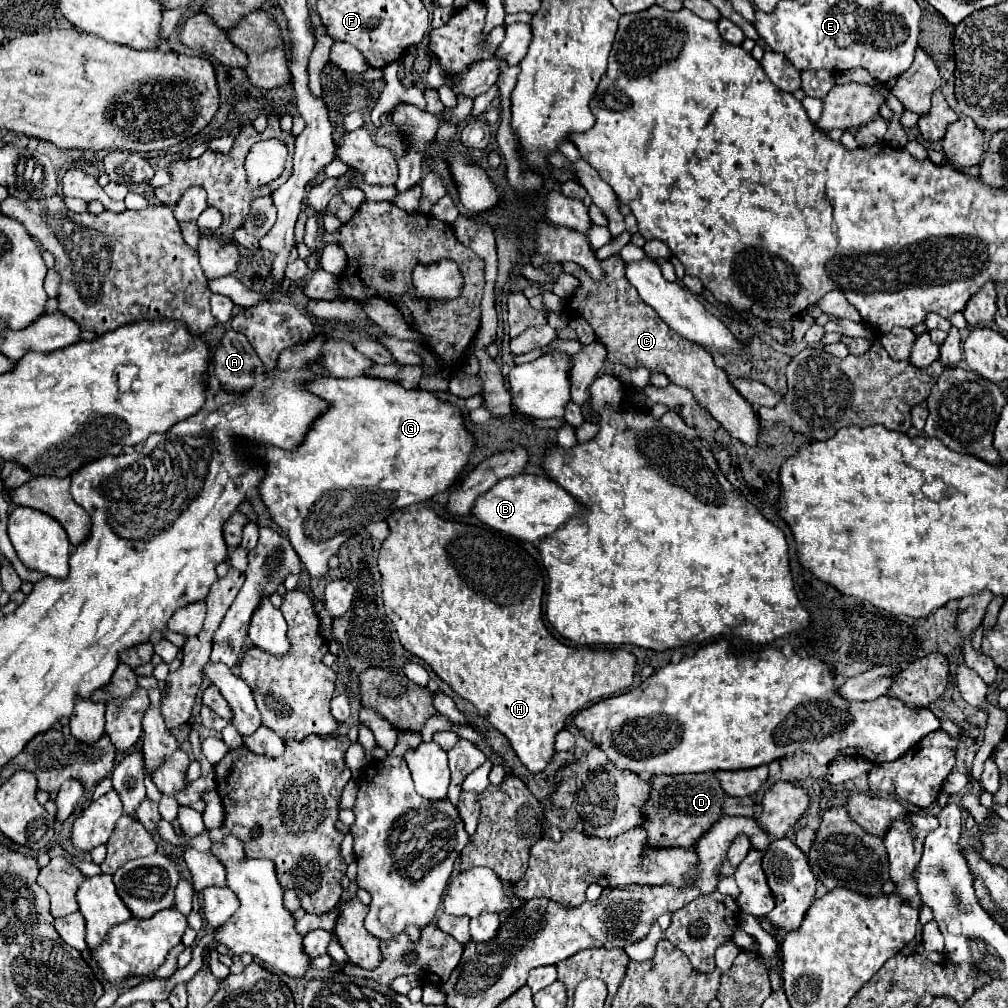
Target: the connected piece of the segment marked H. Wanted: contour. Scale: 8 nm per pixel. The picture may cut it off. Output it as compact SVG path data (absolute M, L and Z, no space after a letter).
M420 508L420 510L412 510L412 512L392 512L388 518L388 526L390 526L390 536L384 540L380 554L378 554L378 562L380 562L380 574L382 574L382 598L384 598L384 610L388 614L388 618L392 620L400 644L414 656L418 656L420 660L424 660L438 678L442 678L460 698L472 702L478 710L480 716L486 716L488 722L500 730L508 740L512 750L516 752L516 756L520 758L520 762L532 772L538 774L542 772L552 756L554 756L554 736L566 726L566 720L570 714L580 712L580 708L588 708L590 704L610 698L614 694L620 694L622 690L628 690L632 686L632 678L634 678L634 666L636 666L636 658L632 652L628 650L596 650L596 648L586 648L586 646L566 646L562 642L558 642L548 628L542 622L542 592L544 592L544 572L540 568L538 562L534 562L534 558L520 548L510 536L500 534L492 528L478 528L478 526L468 526L462 522L454 522L448 518L440 518L438 514L434 514L432 508Z

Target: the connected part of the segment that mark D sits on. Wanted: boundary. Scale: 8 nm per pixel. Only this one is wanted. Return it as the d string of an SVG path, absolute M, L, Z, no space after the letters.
M714 772L654 776L650 800L644 804L644 824L640 828L648 832L648 842L656 848L694 846L696 840L722 816L724 798L726 794Z

